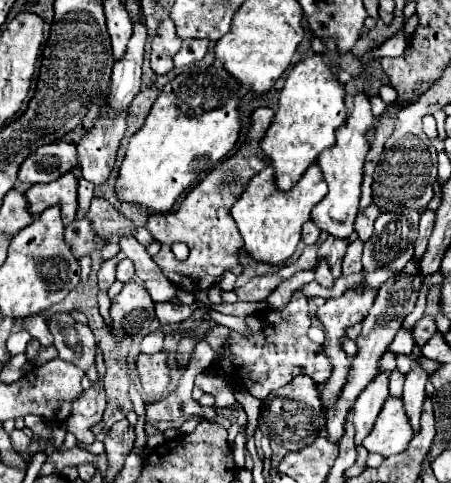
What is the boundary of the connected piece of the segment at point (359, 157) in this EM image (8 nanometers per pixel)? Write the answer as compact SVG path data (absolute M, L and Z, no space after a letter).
M358 92L354 100L354 110L348 122L336 130L336 144L318 156L318 166L322 168L324 180L328 182L328 194L312 208L312 222L322 232L334 238L348 238L354 230L354 218L358 214L358 202L360 202L364 156L370 150L366 142L366 130L372 126L372 122L374 122L374 116L370 112L370 100L364 92Z

